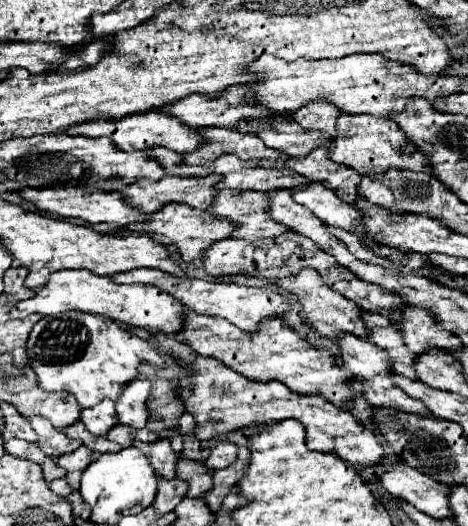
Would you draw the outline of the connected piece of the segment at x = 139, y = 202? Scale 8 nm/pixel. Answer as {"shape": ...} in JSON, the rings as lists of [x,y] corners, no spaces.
{"shape":[[[209,174],[205,178],[175,178],[175,176],[165,176],[165,180],[137,180],[135,184],[131,186],[123,186],[117,178],[111,178],[111,180],[105,180],[103,188],[107,192],[111,190],[117,190],[123,194],[123,198],[133,204],[135,208],[151,214],[159,208],[163,208],[163,204],[173,204],[173,202],[179,202],[179,204],[187,204],[191,208],[197,208],[197,210],[207,210],[211,208],[213,204],[213,198],[217,196],[217,190],[215,190],[215,184],[221,180],[219,174]]]}

